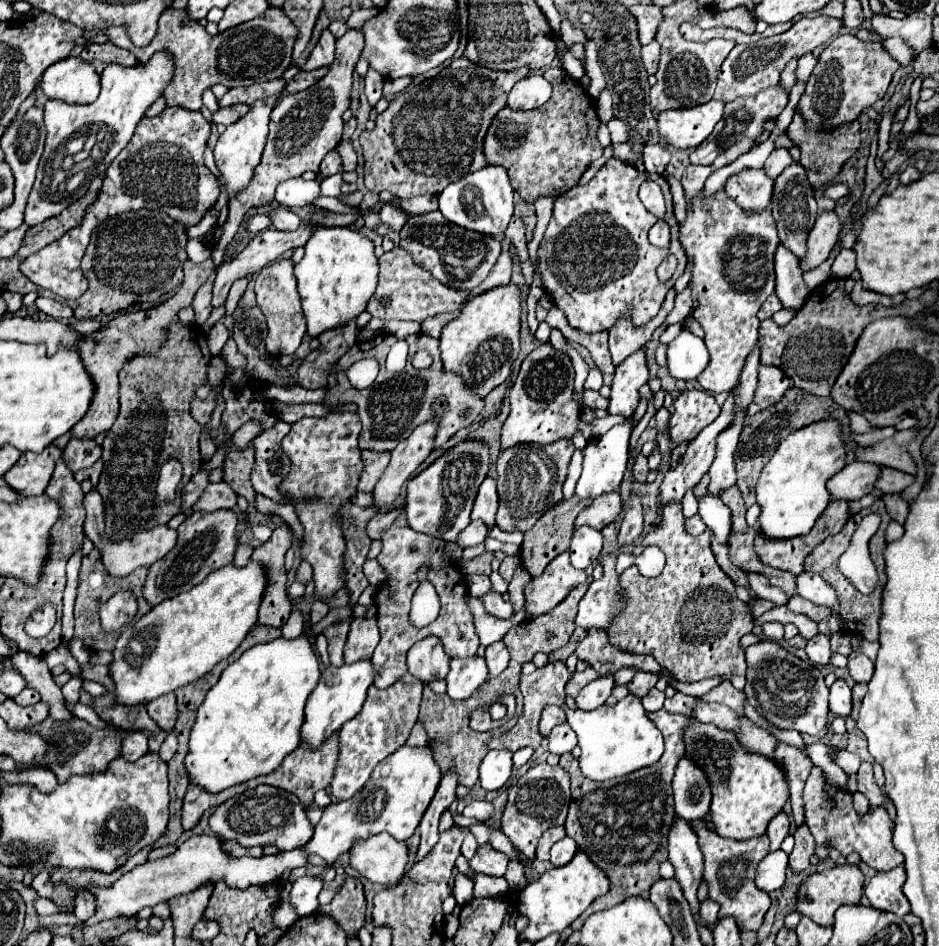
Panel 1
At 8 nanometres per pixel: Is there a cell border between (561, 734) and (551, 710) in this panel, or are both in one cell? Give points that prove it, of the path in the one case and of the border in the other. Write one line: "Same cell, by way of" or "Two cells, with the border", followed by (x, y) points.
Two cells, with the border (548, 736), (556, 725), (561, 725), (562, 723), (566, 722)

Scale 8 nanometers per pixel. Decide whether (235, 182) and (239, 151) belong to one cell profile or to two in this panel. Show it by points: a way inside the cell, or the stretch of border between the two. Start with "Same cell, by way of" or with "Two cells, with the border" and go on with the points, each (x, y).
Same cell, by way of (234, 167)

